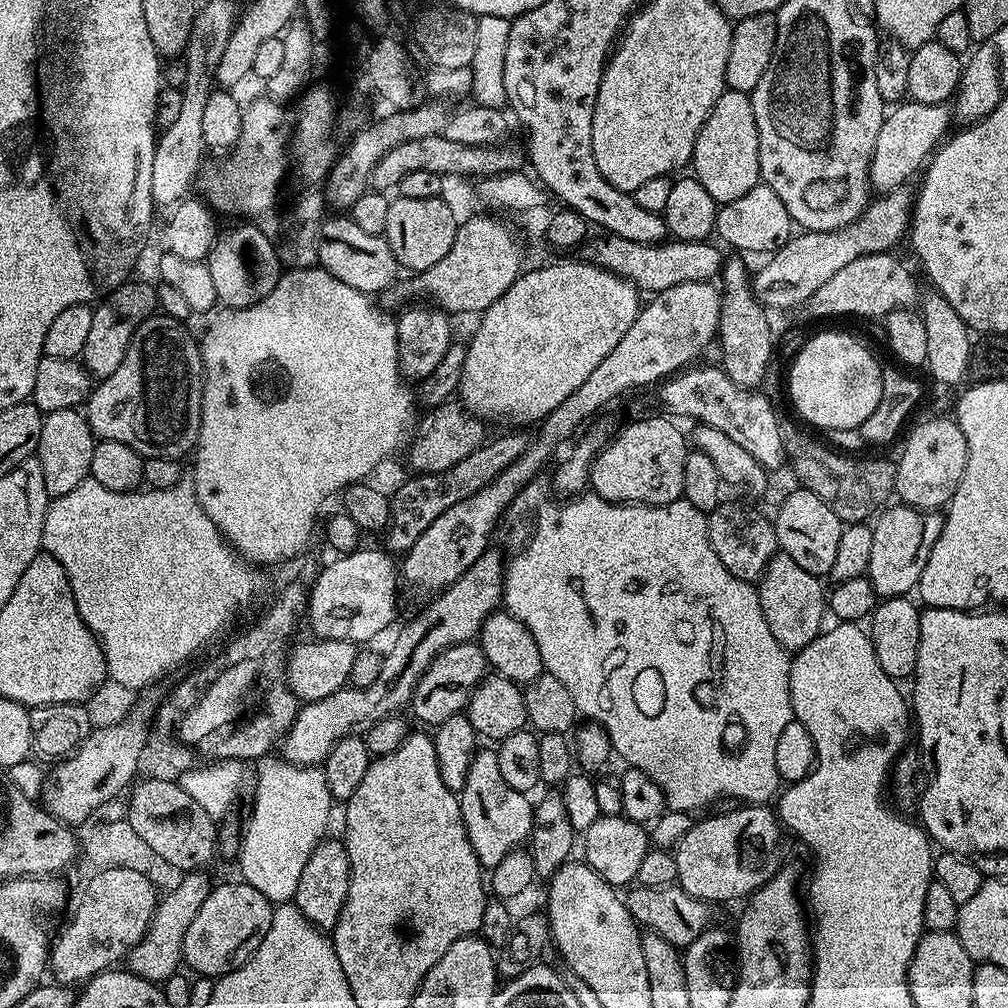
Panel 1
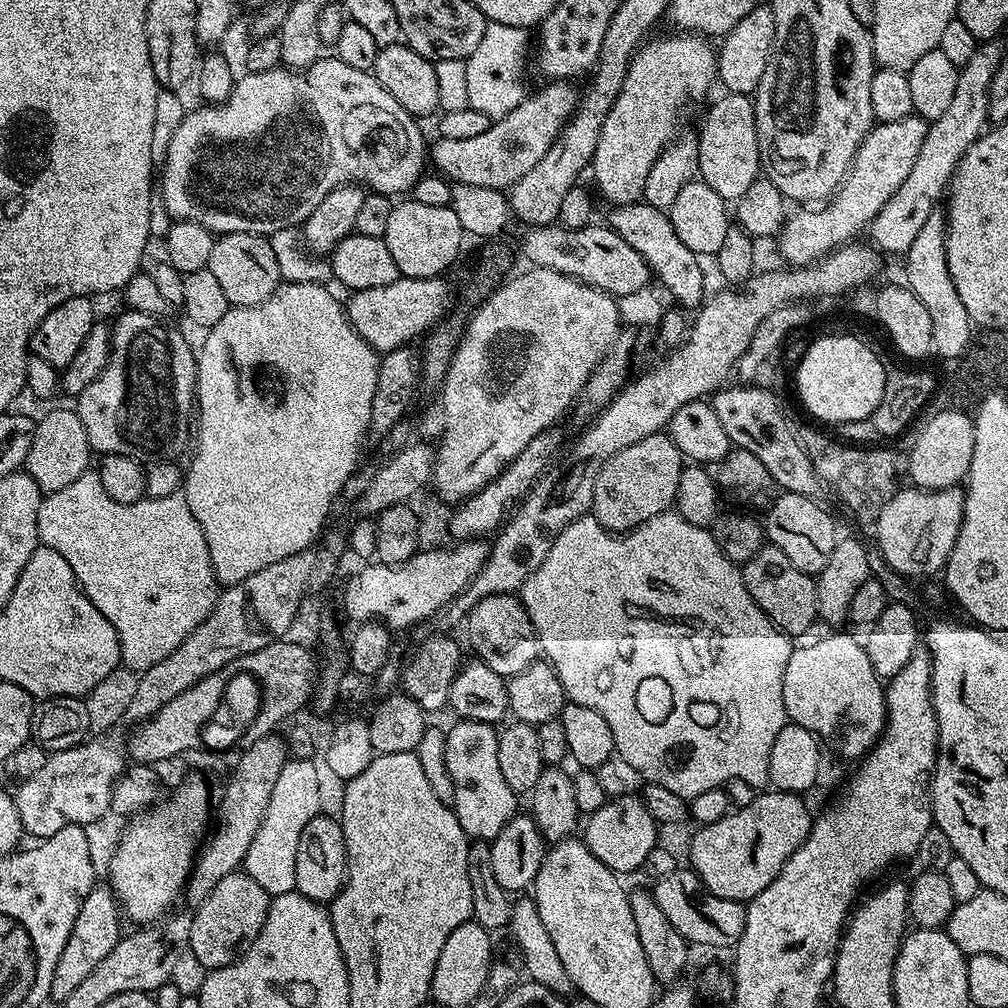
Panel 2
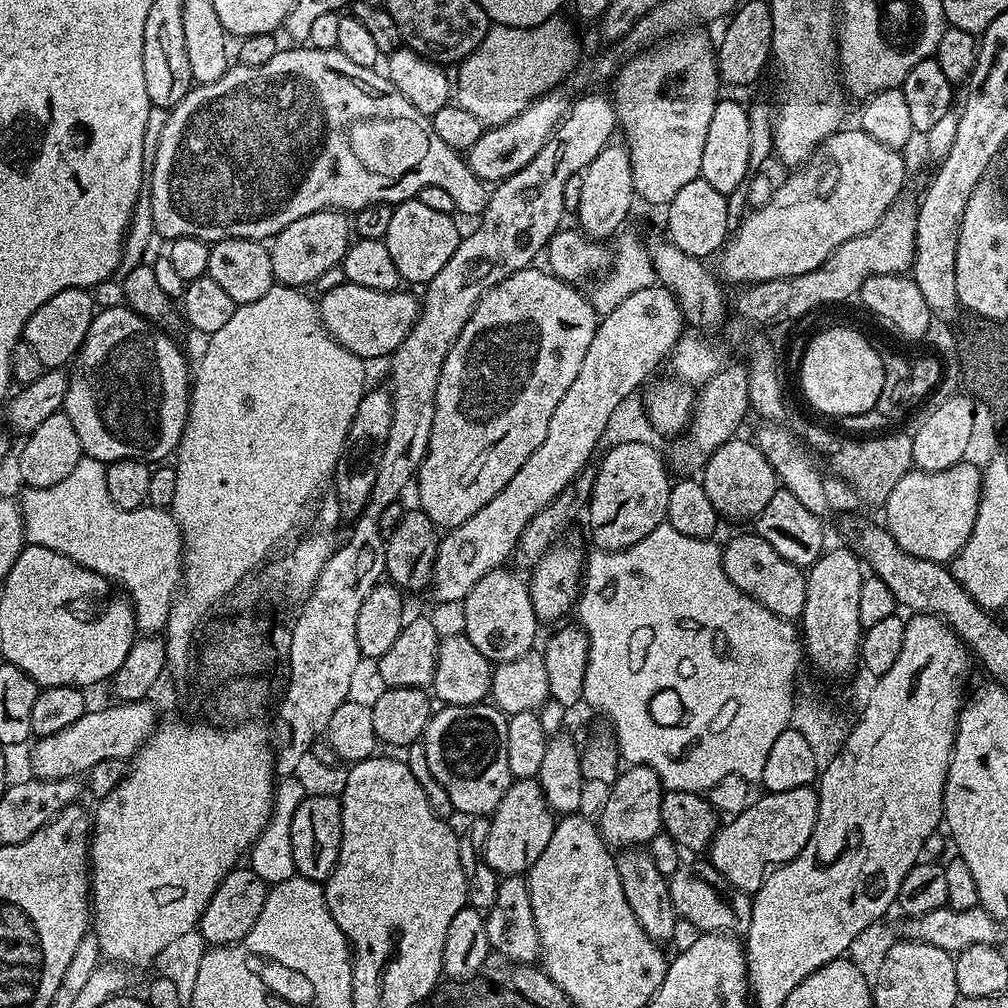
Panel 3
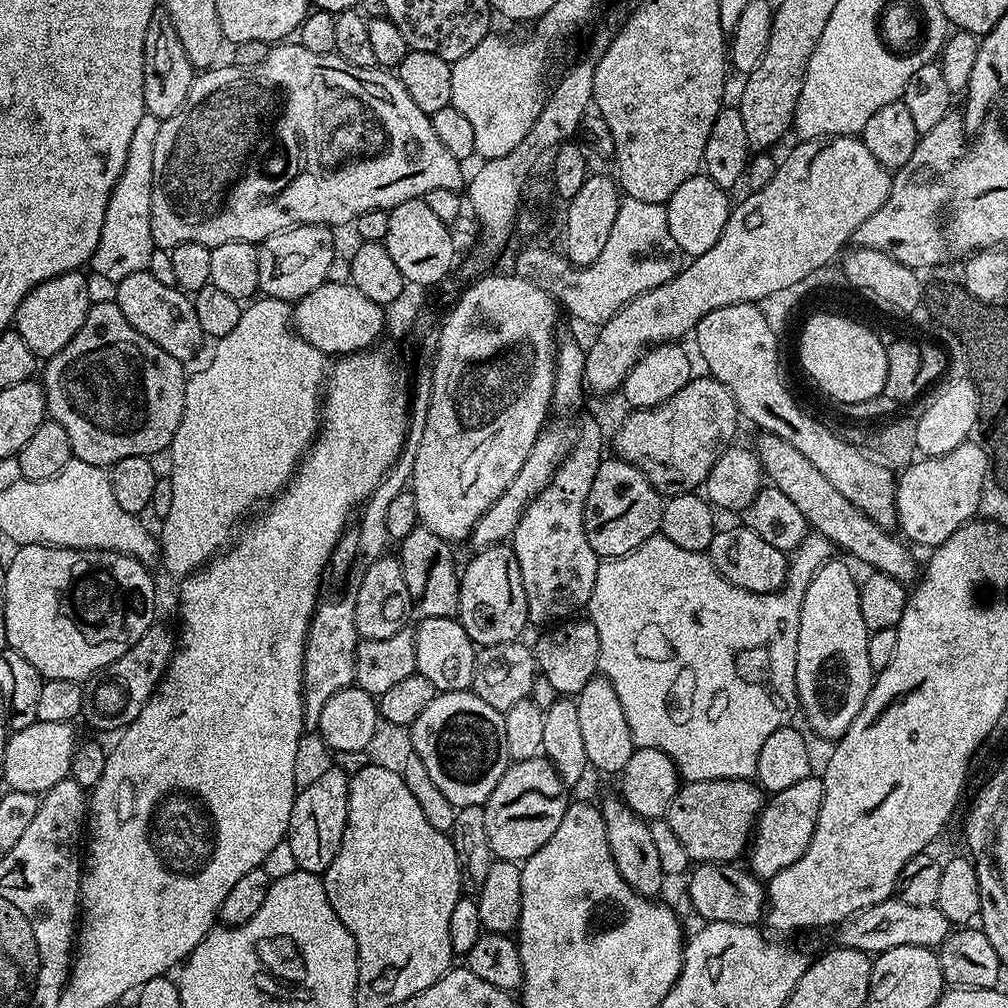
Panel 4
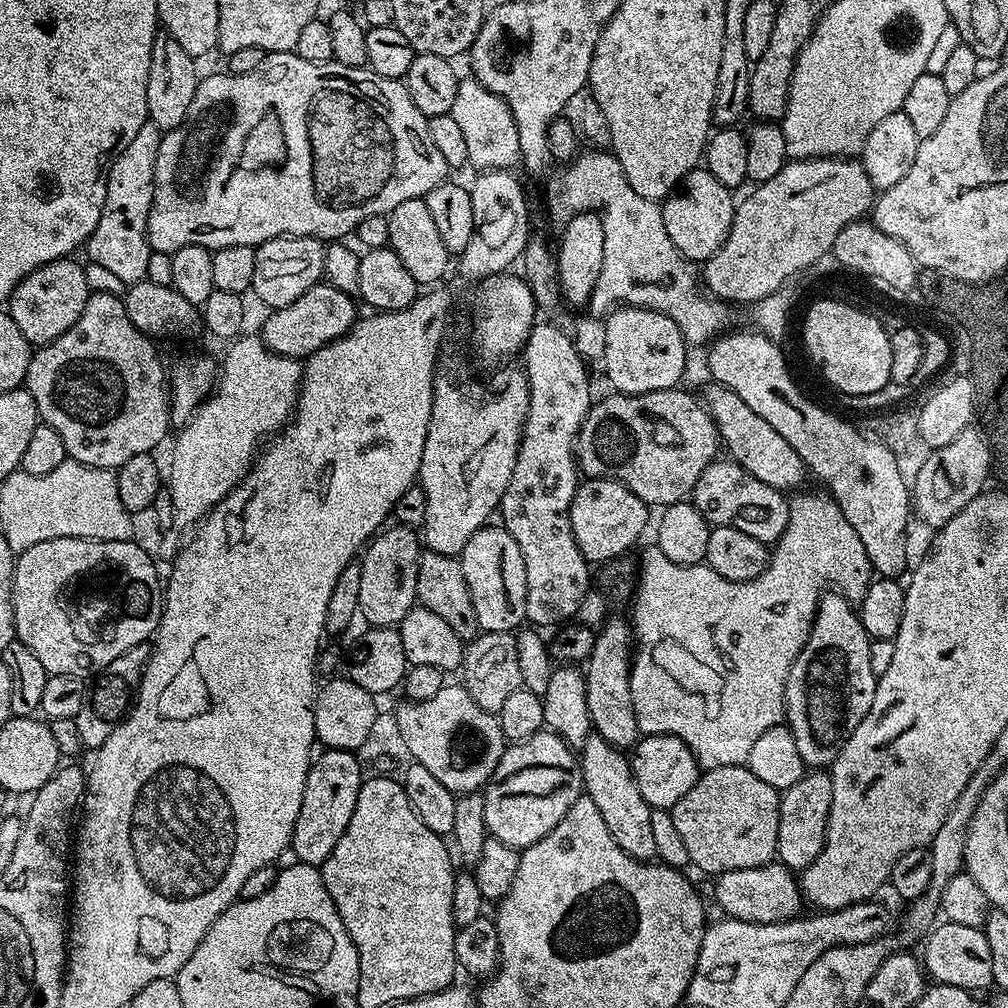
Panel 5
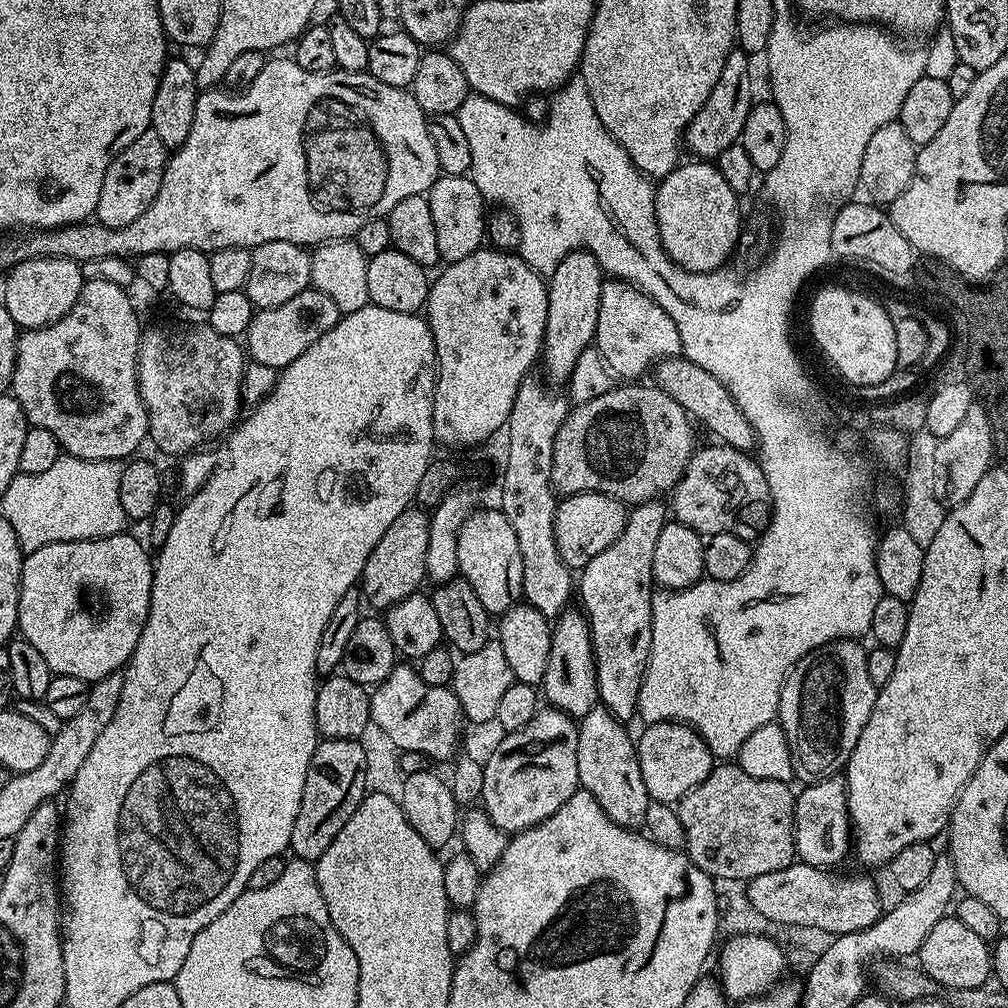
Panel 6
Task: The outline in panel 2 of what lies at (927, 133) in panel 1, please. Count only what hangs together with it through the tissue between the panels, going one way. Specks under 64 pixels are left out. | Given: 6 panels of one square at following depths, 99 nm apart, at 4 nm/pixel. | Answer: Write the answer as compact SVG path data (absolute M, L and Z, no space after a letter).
M915 114L906 118L898 118L896 122L877 123L866 134L866 138L856 151L856 157L852 159L852 167L848 169L843 184L836 189L834 195L823 206L815 210L796 210L796 212L785 219L783 227L778 233L780 240L780 252L789 260L792 266L808 266L828 255L829 252L849 243L859 231L867 229L872 219L890 202L890 194L902 186L906 174L910 174L914 162L918 159L918 150L922 150L922 138L926 138L929 121L923 120Z

